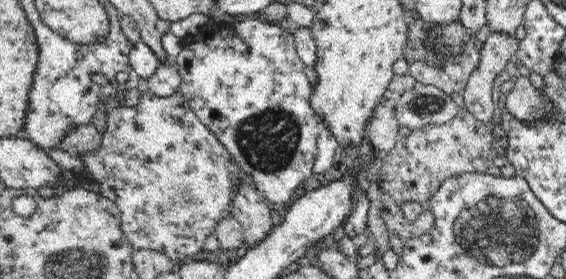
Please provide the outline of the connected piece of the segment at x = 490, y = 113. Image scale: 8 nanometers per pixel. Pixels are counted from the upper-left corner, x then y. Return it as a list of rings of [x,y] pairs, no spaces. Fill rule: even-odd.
[[[499,32],[489,34],[482,45],[479,64],[471,72],[465,91],[460,94],[464,99],[465,110],[486,125],[493,120],[496,109],[493,80],[514,59],[519,44],[521,40],[515,35]]]

